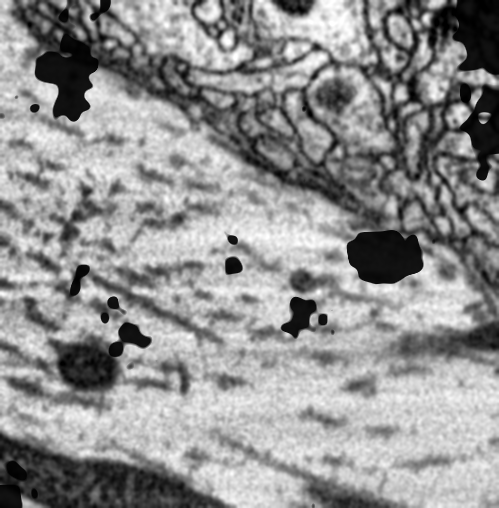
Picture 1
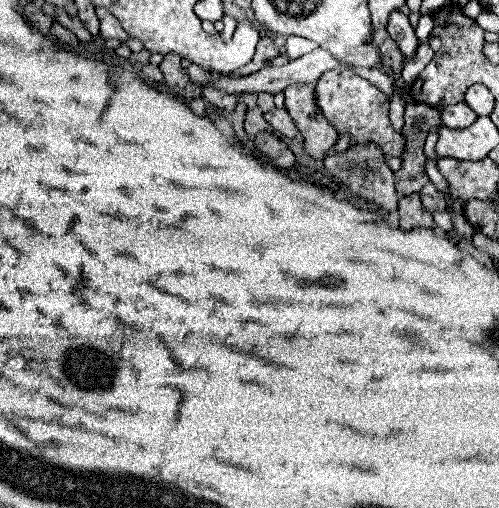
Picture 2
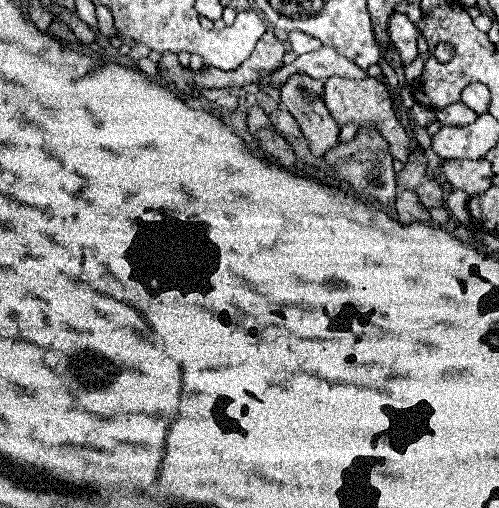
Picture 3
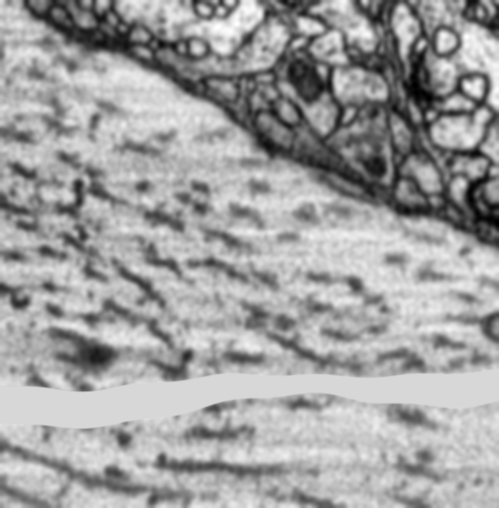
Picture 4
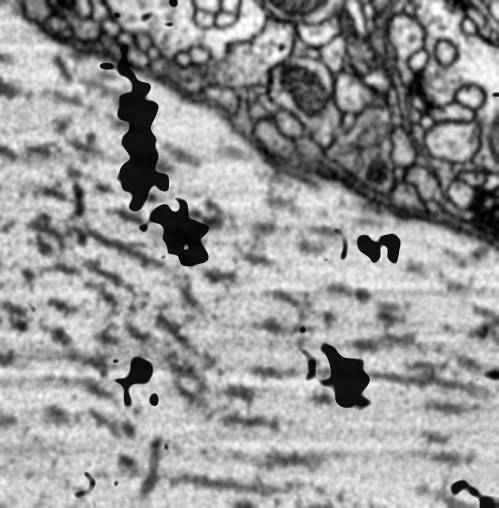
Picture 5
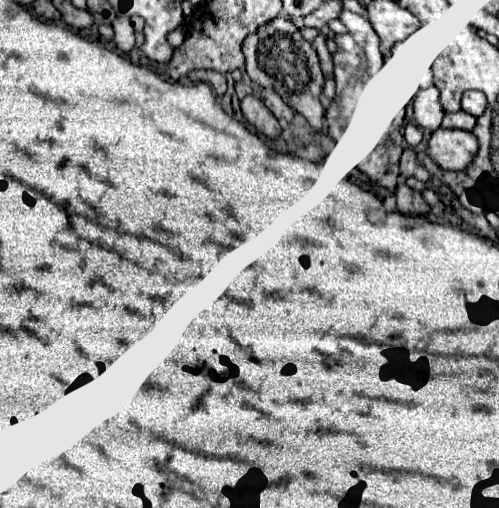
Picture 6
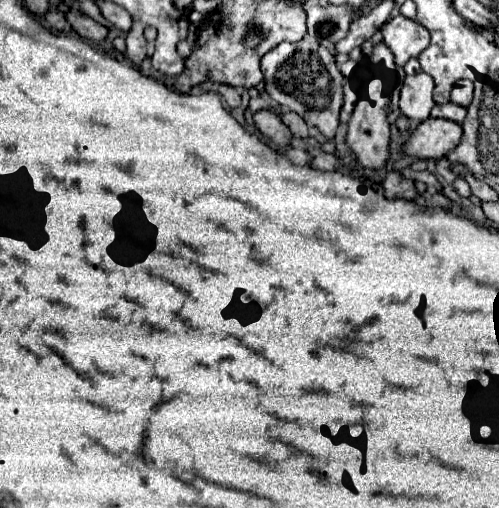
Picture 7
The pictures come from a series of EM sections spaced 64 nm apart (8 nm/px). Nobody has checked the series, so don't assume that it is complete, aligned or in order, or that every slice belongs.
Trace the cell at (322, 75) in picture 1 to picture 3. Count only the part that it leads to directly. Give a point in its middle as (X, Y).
(364, 102)

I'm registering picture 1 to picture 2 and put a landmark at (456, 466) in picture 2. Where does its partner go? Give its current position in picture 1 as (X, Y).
(456, 466)

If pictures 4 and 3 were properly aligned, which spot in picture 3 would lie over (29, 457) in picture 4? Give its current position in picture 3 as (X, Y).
(29, 440)

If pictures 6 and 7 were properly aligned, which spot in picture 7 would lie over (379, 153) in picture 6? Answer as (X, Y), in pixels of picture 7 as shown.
(370, 144)

